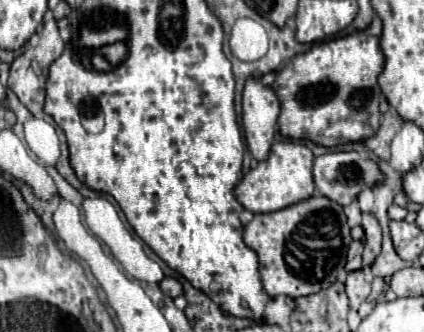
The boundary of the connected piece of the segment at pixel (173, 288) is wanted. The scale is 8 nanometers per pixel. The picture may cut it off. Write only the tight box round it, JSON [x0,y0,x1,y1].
[160,277,182,297]

